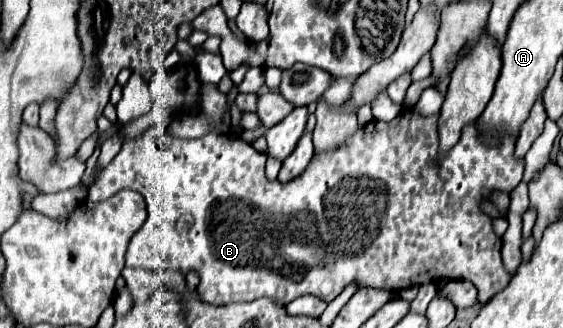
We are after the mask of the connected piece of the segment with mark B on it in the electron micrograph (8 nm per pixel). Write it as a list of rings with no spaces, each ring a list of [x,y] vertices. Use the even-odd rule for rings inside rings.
[[[193,63],[177,65],[173,71],[169,71],[167,81],[161,85],[161,89],[157,87],[157,79],[151,79],[149,85],[151,85],[151,91],[153,91],[155,99],[173,101],[175,105],[183,105],[183,109],[187,105],[189,113],[205,115],[207,119],[211,119],[213,129],[211,129],[211,133],[207,133],[207,135],[203,135],[199,139],[177,139],[177,137],[169,137],[169,135],[153,135],[155,131],[151,129],[149,133],[143,133],[137,139],[125,141],[121,151],[113,157],[113,161],[107,167],[103,167],[103,175],[99,175],[99,179],[95,179],[95,187],[91,187],[91,191],[88,193],[88,199],[93,203],[105,201],[105,199],[113,197],[115,193],[119,193],[121,189],[135,189],[135,191],[139,191],[145,197],[147,219],[145,219],[143,227],[139,231],[135,231],[135,235],[131,237],[131,241],[127,245],[127,253],[125,253],[127,267],[141,267],[141,269],[153,269],[153,271],[179,271],[181,275],[187,275],[187,273],[193,271],[193,273],[199,275],[199,285],[197,285],[199,297],[203,301],[211,303],[211,305],[229,305],[229,303],[235,303],[235,301],[255,301],[259,297],[269,297],[269,299],[273,299],[279,305],[287,305],[287,303],[291,303],[293,299],[297,299],[301,295],[317,295],[319,299],[333,301],[345,289],[345,285],[349,285],[355,279],[363,281],[365,287],[379,287],[379,289],[387,289],[387,291],[401,291],[401,289],[409,289],[413,285],[433,283],[439,277],[473,281],[473,285],[479,289],[479,301],[485,303],[495,293],[505,289],[507,283],[511,281],[511,275],[505,271],[505,267],[501,263],[501,239],[493,233],[489,215],[483,215],[483,211],[479,209],[479,201],[491,189],[505,189],[509,193],[521,181],[521,177],[523,177],[523,161],[517,161],[513,157],[515,139],[505,139],[499,147],[489,147],[489,145],[485,145],[477,137],[477,127],[475,125],[467,125],[463,129],[463,135],[461,135],[459,143],[449,153],[439,153],[437,151],[437,145],[439,145],[439,139],[437,139],[437,115],[421,117],[419,113],[409,109],[409,111],[405,111],[405,123],[403,123],[403,113],[397,115],[389,123],[369,121],[367,125],[359,127],[359,131],[347,141],[347,145],[343,145],[341,149],[329,151],[329,153],[315,153],[315,157],[311,159],[311,163],[309,163],[309,167],[305,169],[303,175],[299,175],[293,181],[279,183],[279,181],[267,181],[267,177],[265,177],[265,161],[267,161],[265,153],[253,149],[253,145],[249,145],[247,141],[243,141],[239,137],[231,137],[229,133],[221,133],[217,129],[221,125],[221,121],[223,121],[223,113],[227,111],[227,95],[221,93],[217,85],[201,83]],[[185,211],[191,211],[193,225],[191,225],[189,233],[179,233],[177,227],[175,227],[175,221]],[[257,257],[269,257],[269,267],[257,265],[259,263]]]

